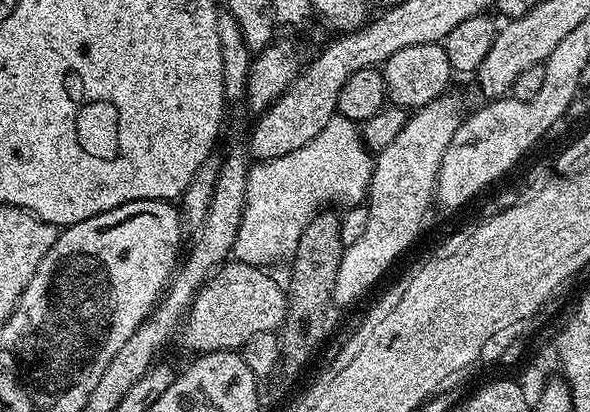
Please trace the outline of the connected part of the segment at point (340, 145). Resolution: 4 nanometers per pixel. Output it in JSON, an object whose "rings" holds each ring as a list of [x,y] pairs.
{"rings":[[[338,114],[332,116],[329,126],[325,126],[325,130],[321,130],[321,134],[313,138],[313,142],[301,146],[301,150],[293,150],[293,154],[285,154],[281,158],[252,163],[251,173],[247,176],[247,205],[243,211],[241,226],[237,230],[234,259],[241,264],[256,266],[271,266],[267,264],[274,260],[286,261],[294,253],[305,226],[309,226],[318,212],[335,204],[359,206],[364,203],[374,168],[372,153],[363,143],[356,121],[347,120]]]}

